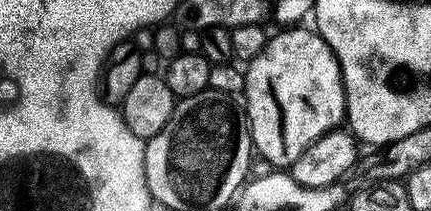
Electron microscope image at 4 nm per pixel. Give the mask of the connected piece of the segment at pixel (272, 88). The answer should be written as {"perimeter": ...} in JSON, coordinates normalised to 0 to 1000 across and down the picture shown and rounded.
{"perimeter":[[[689,118],[677,137],[652,137],[645,166],[636,161],[626,180],[624,209],[606,237],[601,270],[592,270],[566,322],[568,341],[568,422],[564,436],[564,474],[568,469],[568,507],[564,488],[564,526],[573,550],[573,578],[578,588],[578,635],[587,649],[587,692],[599,739],[608,735],[619,768],[633,773],[636,796],[643,801],[671,801],[677,796],[684,763],[694,763],[698,730],[710,716],[726,673],[745,640],[754,640],[756,626],[780,607],[782,583],[803,559],[800,540],[800,422],[791,403],[791,318],[782,303],[782,275],[773,265],[773,242],[754,209],[754,180],[735,161],[733,142],[717,137],[705,147],[705,123]]]}

